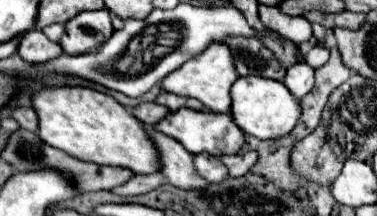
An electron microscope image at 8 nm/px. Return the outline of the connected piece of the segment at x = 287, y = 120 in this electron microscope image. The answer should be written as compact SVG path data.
M238 77L232 85L230 115L244 133L258 139L276 139L294 129L300 117L300 101L280 81L264 77Z

